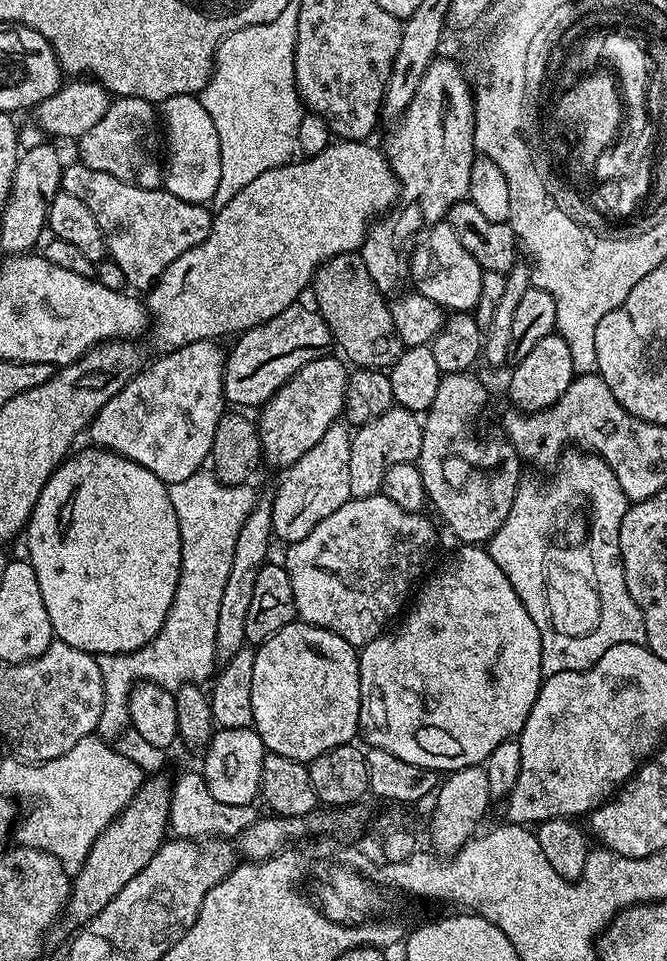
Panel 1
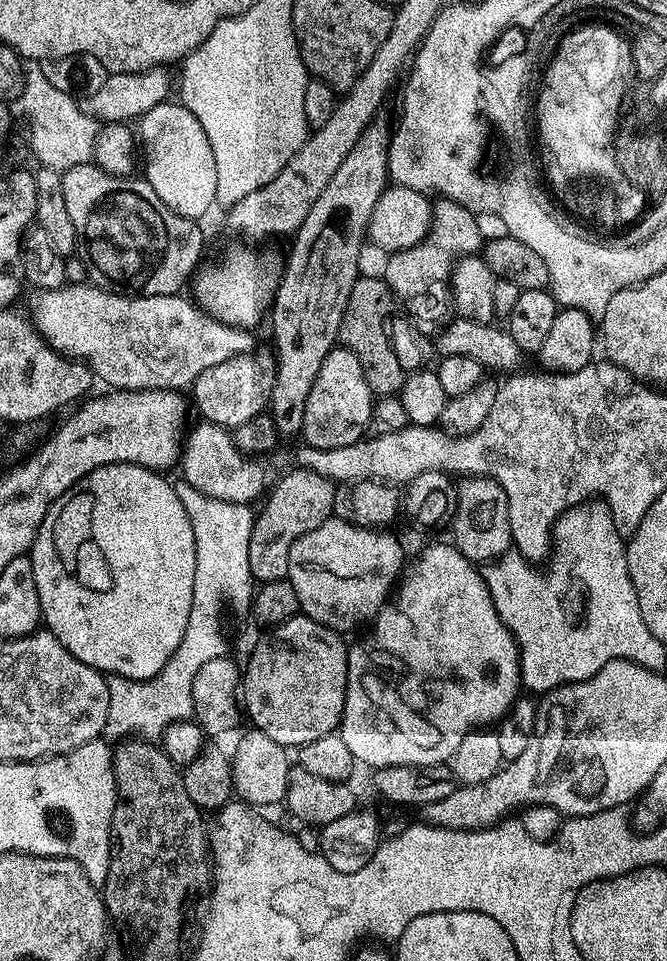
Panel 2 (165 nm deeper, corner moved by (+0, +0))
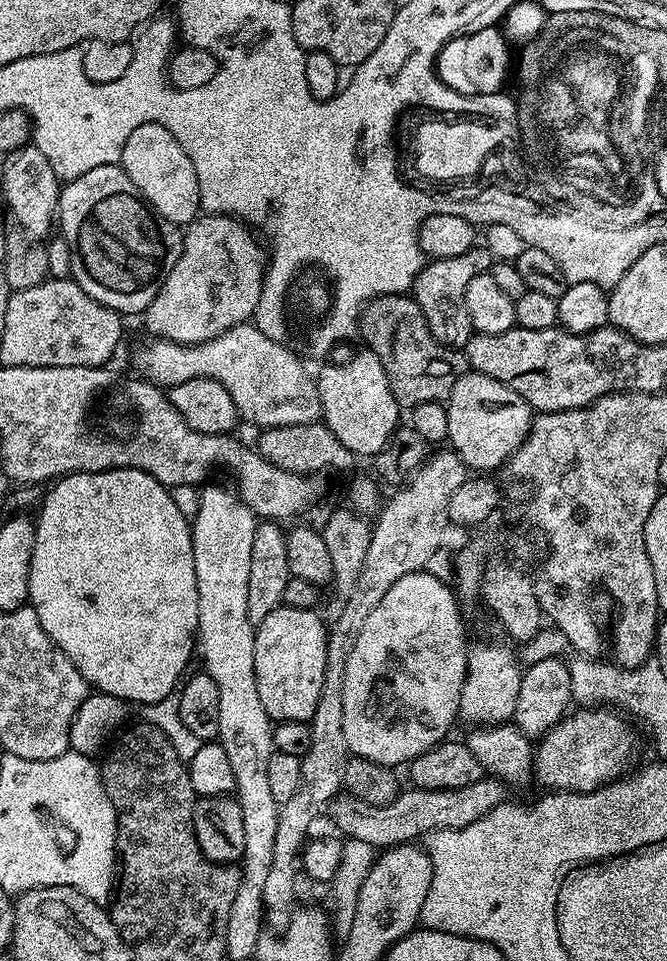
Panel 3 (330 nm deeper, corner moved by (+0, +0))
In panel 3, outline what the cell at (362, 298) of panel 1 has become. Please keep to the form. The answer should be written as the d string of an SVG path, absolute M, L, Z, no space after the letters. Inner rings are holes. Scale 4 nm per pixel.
M408 294L379 296L369 300L364 305L364 311L360 313L358 336L359 339L362 338L368 343L365 345L370 351L378 354L378 362L382 362L382 370L386 370L390 390L400 404L401 409L404 410L410 410L422 402L447 401L454 382L458 382L458 378L462 378L462 374L469 371L468 360L465 358L463 351L447 348L434 339L430 334L422 310L416 305L415 299Z

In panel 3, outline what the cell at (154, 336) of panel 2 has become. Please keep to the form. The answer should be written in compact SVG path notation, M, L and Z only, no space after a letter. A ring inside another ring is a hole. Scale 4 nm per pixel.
M249 322L247 324L239 324L234 326L230 330L226 330L218 338L213 340L207 340L201 344L176 344L173 340L161 340L159 338L153 339L151 341L152 345L141 354L140 357L136 360L136 368L141 377L151 382L151 384L157 386L171 386L174 384L181 384L186 382L190 378L214 378L218 382L222 382L226 386L226 390L230 394L230 398L234 398L236 403L236 408L240 411L241 421L247 422L249 420L252 424L257 424L257 429L263 430L266 428L285 428L286 426L298 426L299 424L315 424L321 419L320 414L320 390L317 384L317 381L314 379L313 373L312 376L308 373L308 368L287 348L287 343L281 342L279 340L272 340L266 334L262 334L262 330L256 328L255 323Z

